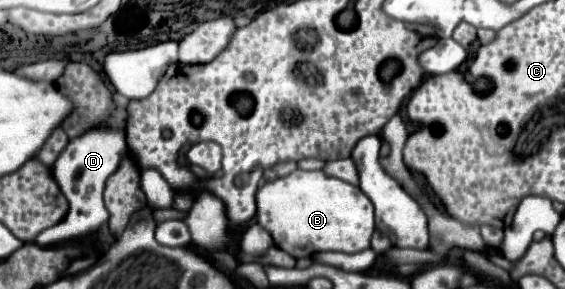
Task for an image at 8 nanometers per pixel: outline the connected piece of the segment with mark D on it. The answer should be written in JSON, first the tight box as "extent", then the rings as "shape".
{"extent":[36,129,126,247],"shape":[[[96,129],[94,133],[86,133],[86,137],[78,137],[78,141],[68,143],[68,147],[56,159],[52,173],[60,191],[70,203],[70,211],[66,215],[66,221],[62,221],[62,225],[44,229],[36,237],[38,245],[46,243],[44,247],[50,247],[50,245],[74,241],[76,237],[94,235],[108,221],[108,209],[104,207],[102,191],[106,179],[114,173],[114,169],[118,169],[122,153],[126,153],[126,141],[120,129]]]}

